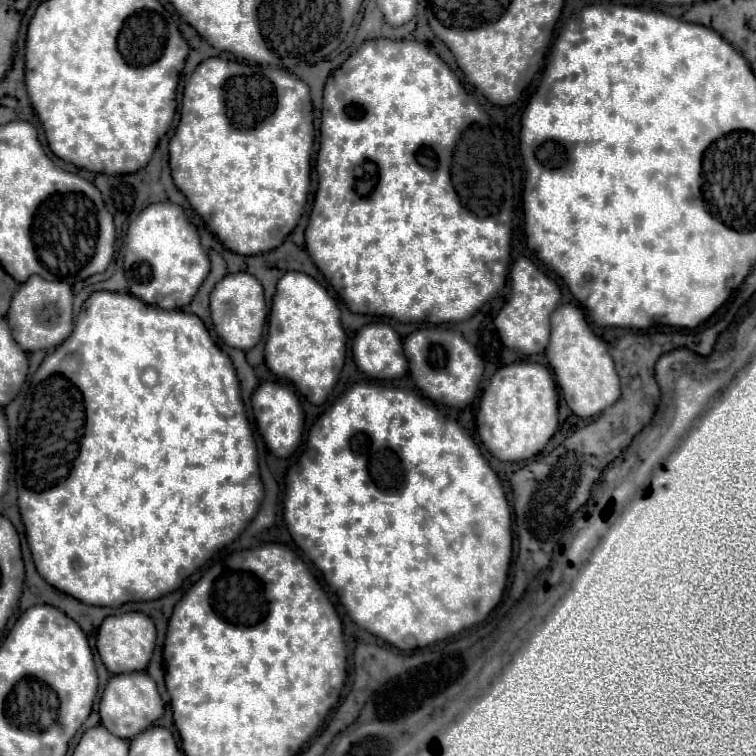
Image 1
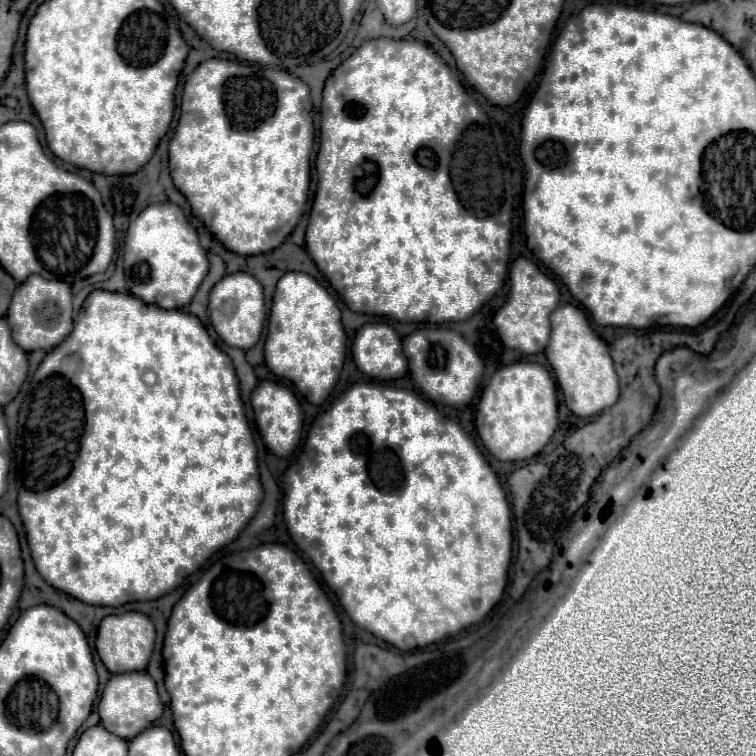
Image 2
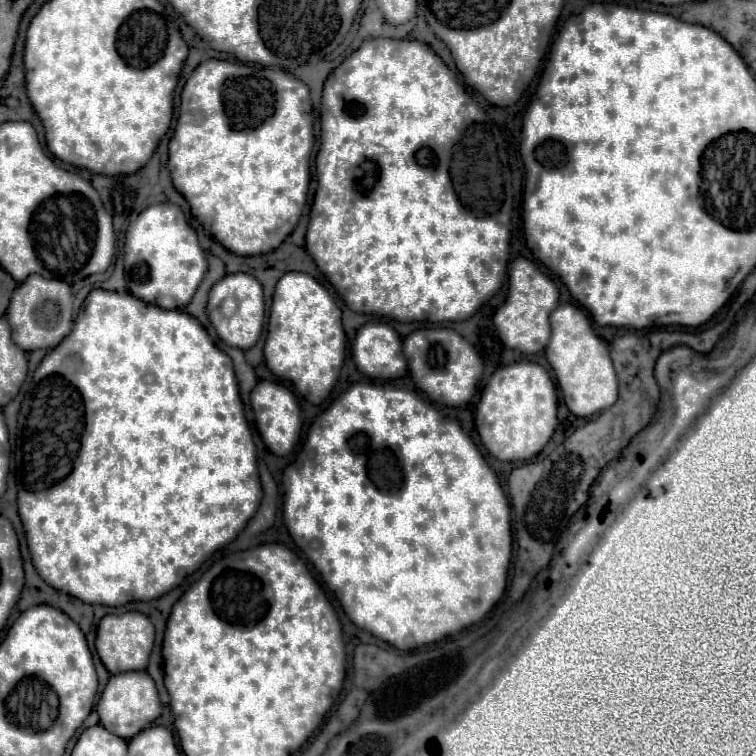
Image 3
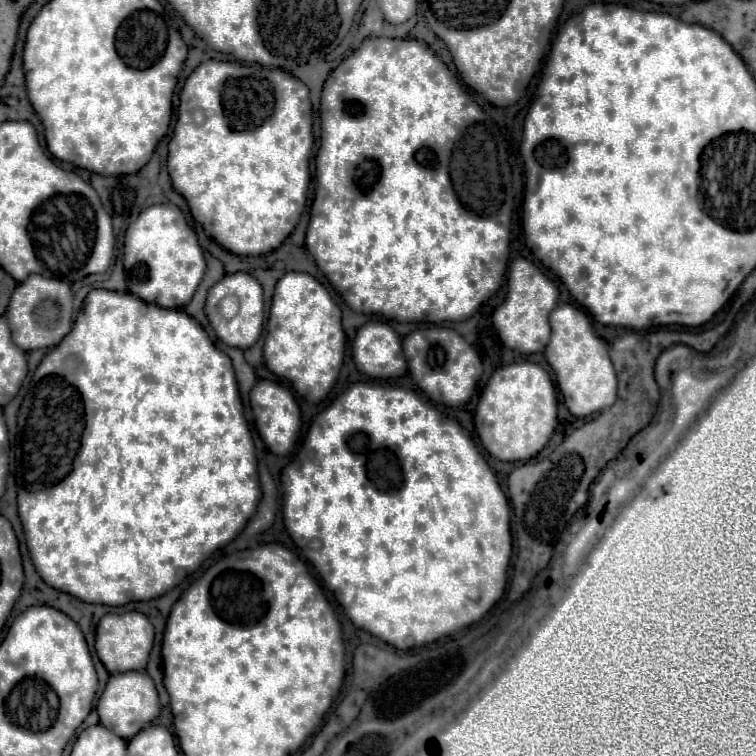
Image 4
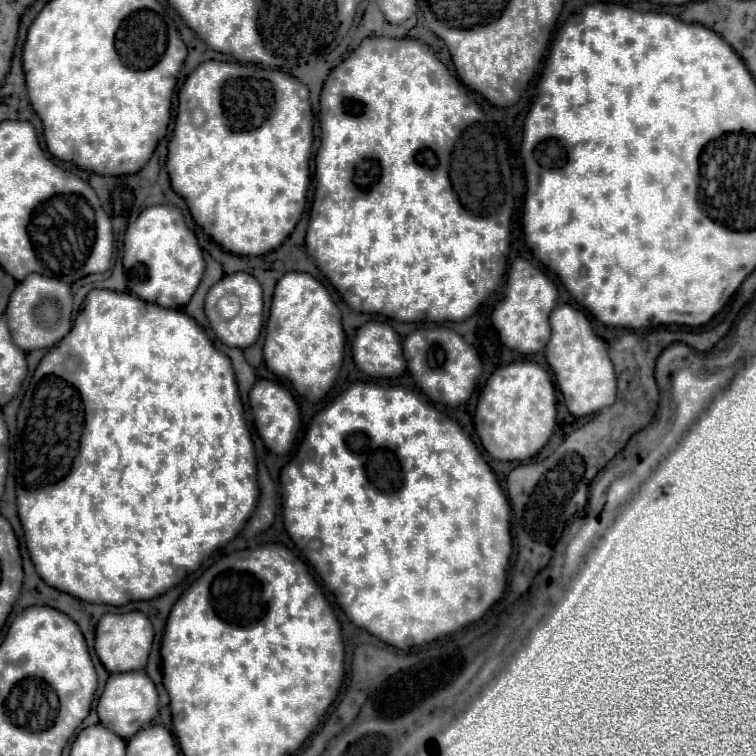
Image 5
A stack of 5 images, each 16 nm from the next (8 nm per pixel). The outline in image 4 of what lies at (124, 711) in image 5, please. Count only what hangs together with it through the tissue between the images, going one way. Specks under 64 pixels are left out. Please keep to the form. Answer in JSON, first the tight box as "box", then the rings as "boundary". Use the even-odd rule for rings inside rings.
{"box":[98,672,158,740],"boundary":[[[124,672],[124,674],[112,674],[106,682],[106,688],[98,700],[98,716],[100,724],[108,728],[110,732],[116,732],[120,738],[130,740],[140,728],[150,724],[158,714],[158,692],[152,682],[152,678],[146,672]]]}

